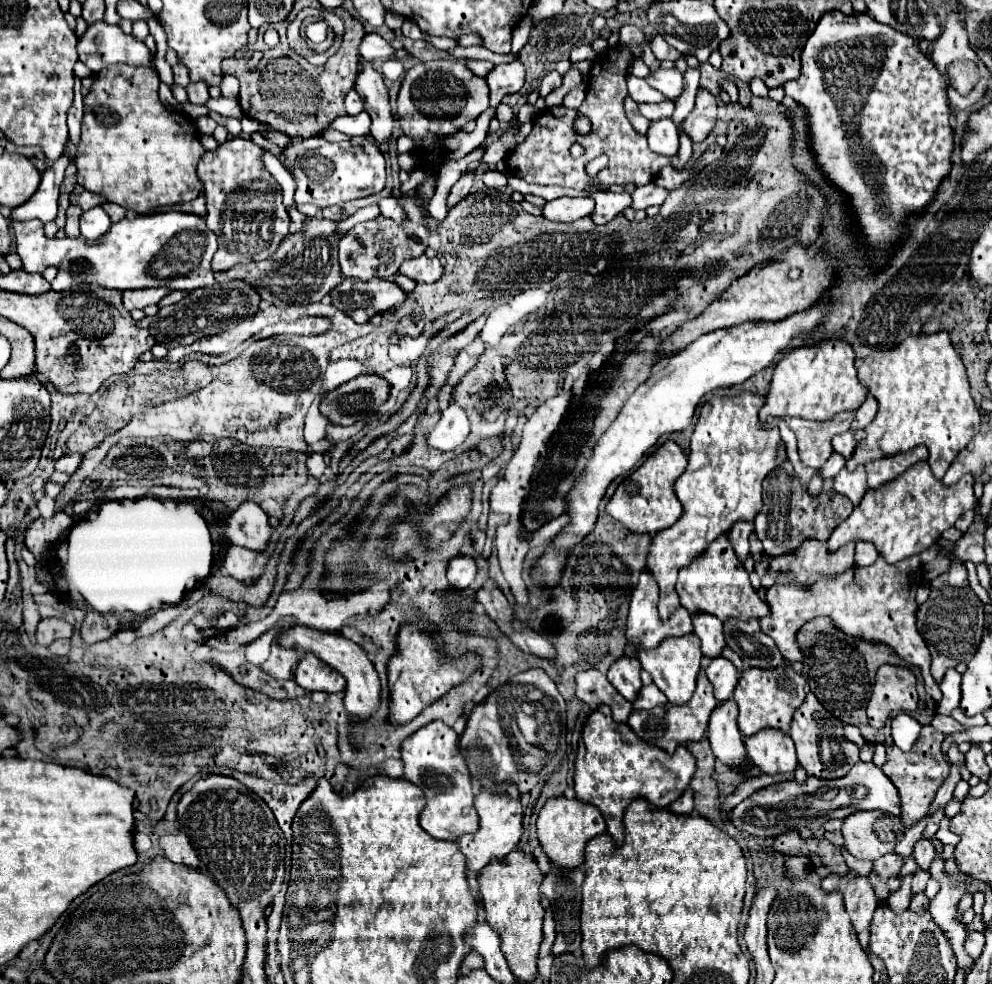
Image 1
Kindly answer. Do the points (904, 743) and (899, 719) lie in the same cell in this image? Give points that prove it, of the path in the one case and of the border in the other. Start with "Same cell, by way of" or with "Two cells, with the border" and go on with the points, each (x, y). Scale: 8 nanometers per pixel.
Same cell, by way of (904, 731)

